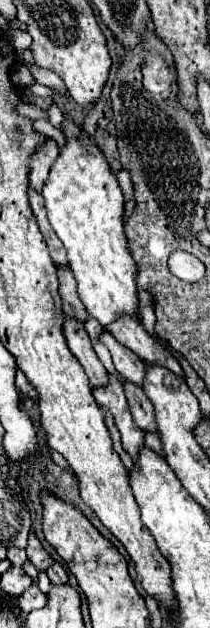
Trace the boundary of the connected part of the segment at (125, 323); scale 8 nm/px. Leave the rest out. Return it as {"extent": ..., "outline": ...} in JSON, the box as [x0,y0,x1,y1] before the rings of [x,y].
{"extent":[109,317,181,375],"outline":[[[117,317],[113,325],[109,325],[109,333],[125,347],[129,347],[133,353],[137,353],[145,363],[157,363],[167,369],[171,369],[177,375],[181,373],[181,365],[171,357],[169,351],[165,351],[143,327],[139,317]]]}

